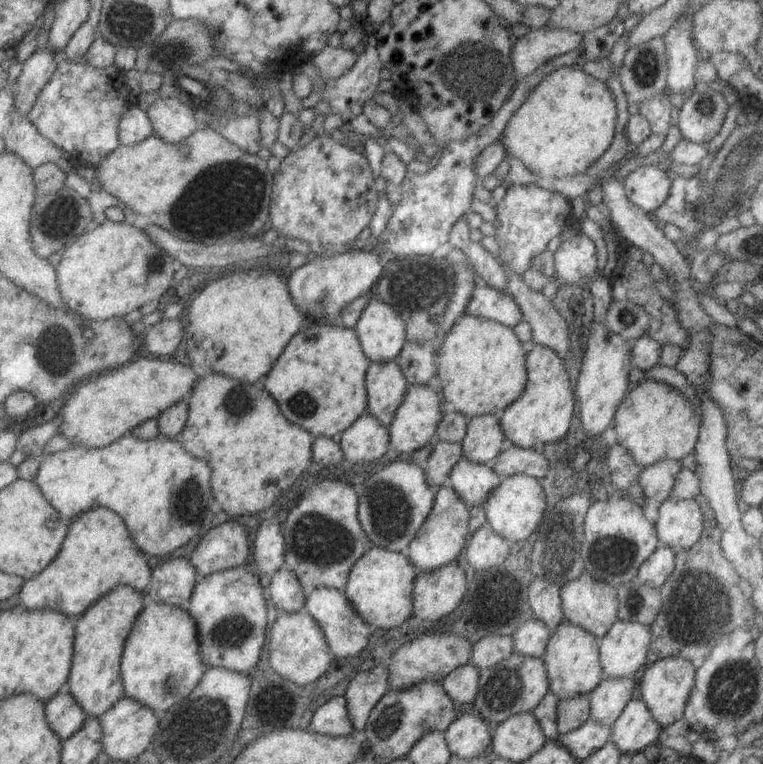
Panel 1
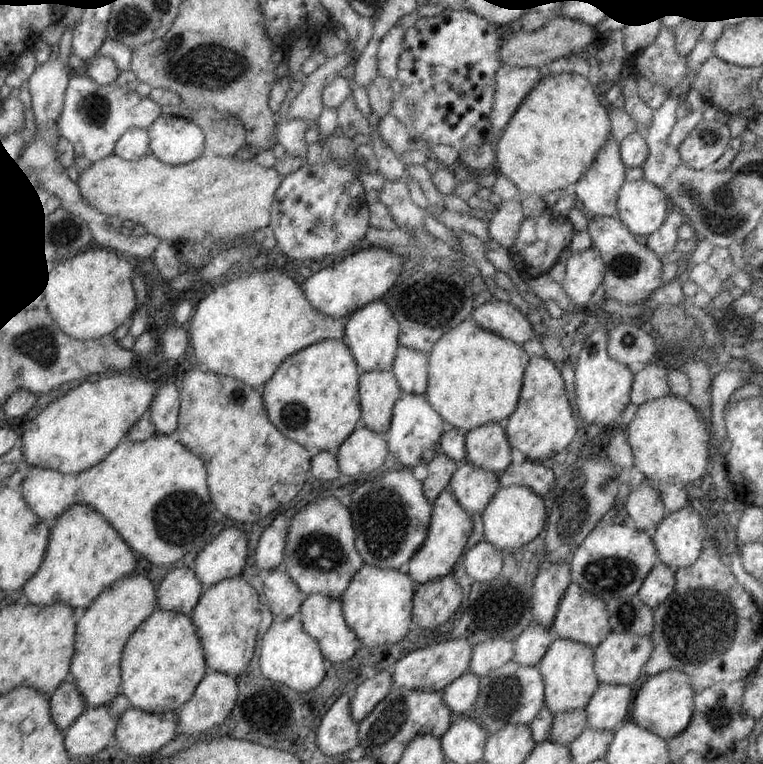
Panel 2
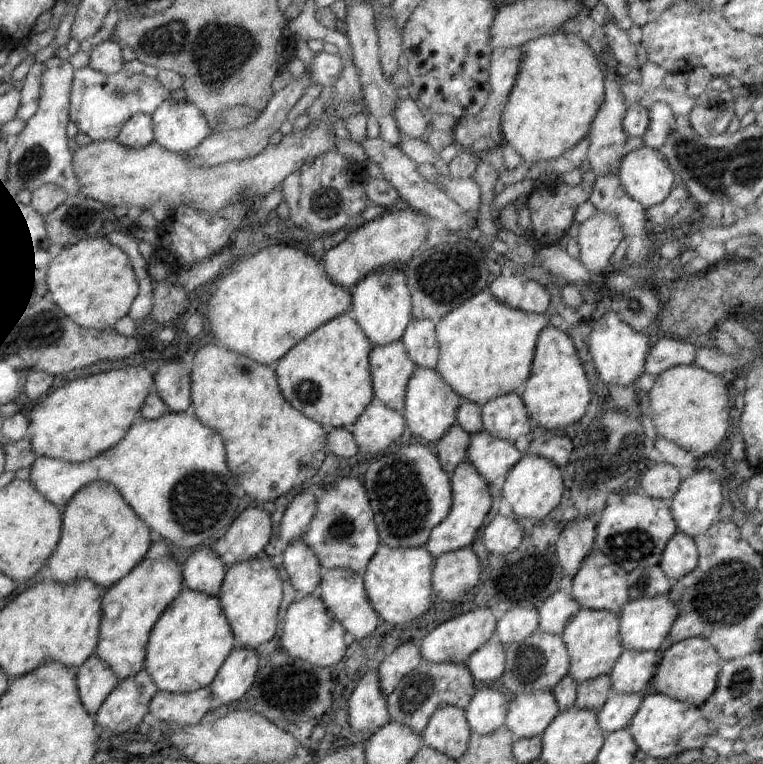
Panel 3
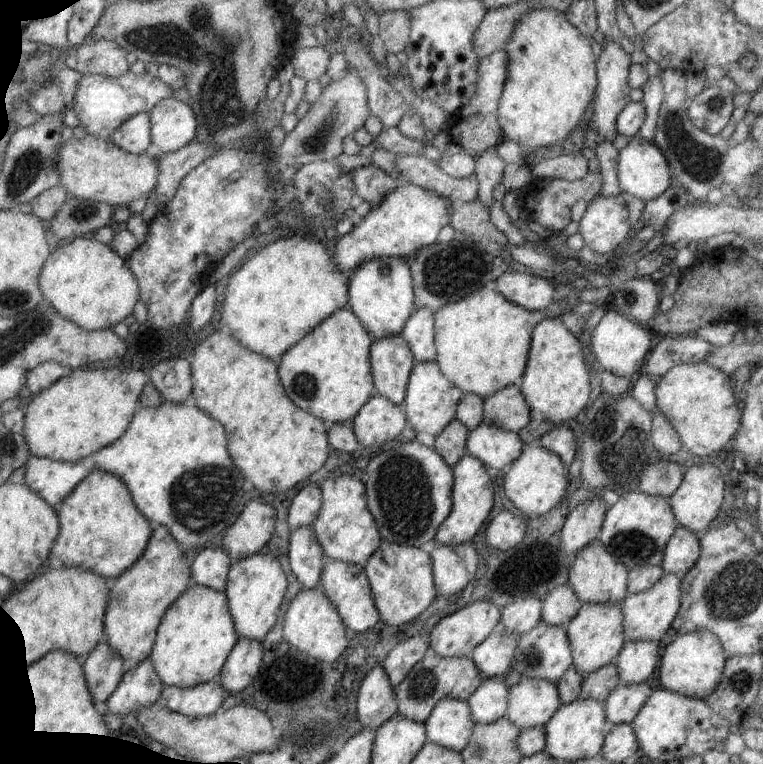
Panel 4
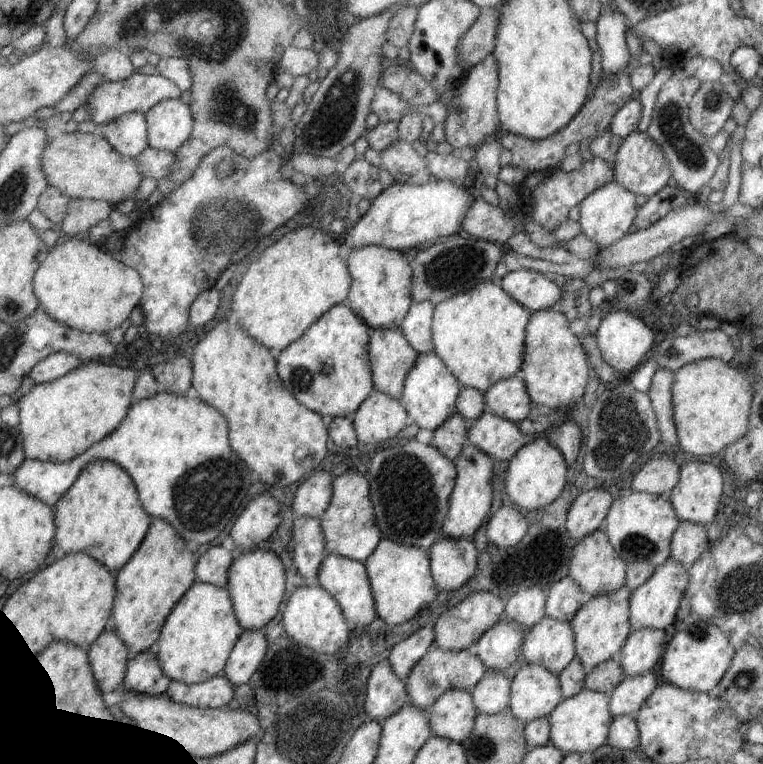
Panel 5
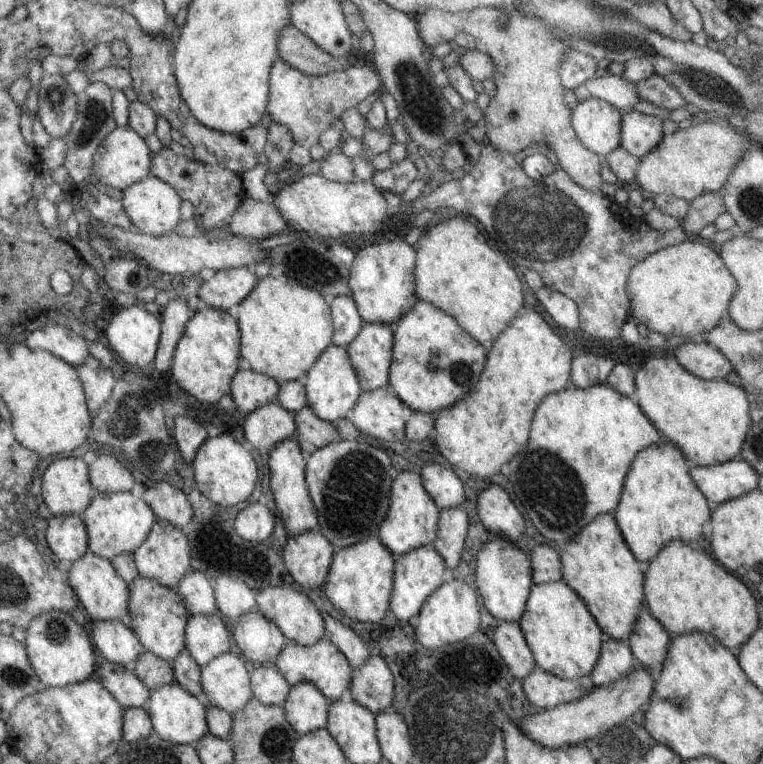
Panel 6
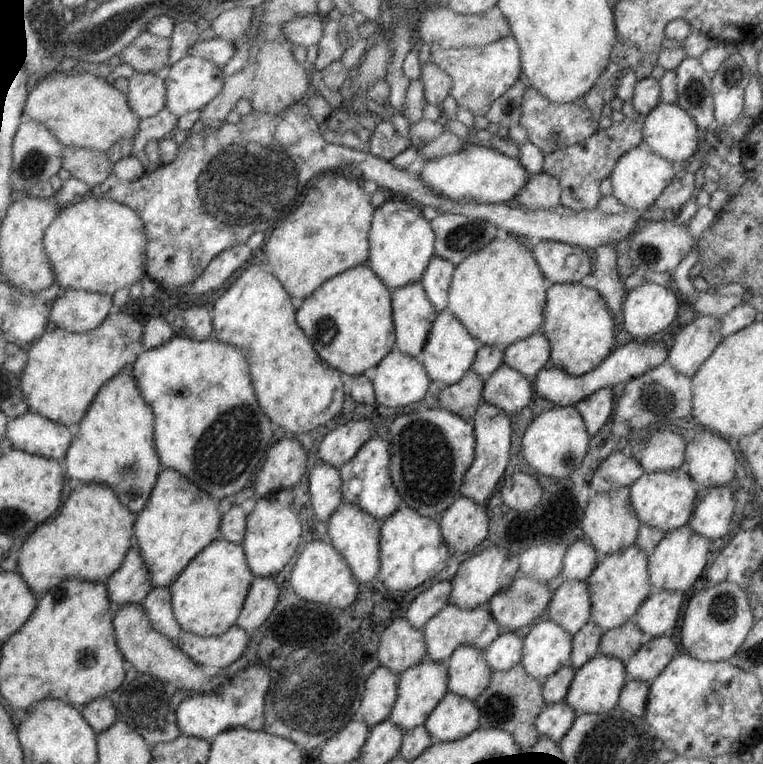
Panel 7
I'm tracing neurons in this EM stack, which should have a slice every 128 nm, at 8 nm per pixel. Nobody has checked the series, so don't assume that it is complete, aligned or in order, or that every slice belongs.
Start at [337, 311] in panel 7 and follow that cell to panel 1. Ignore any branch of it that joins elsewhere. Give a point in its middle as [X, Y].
[319, 382]

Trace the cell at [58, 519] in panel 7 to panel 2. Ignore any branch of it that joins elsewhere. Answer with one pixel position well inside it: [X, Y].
[21, 645]

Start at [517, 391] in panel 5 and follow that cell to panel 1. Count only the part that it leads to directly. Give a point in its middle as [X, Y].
[484, 436]

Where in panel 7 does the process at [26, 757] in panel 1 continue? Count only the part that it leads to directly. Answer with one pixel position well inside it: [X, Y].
[67, 651]

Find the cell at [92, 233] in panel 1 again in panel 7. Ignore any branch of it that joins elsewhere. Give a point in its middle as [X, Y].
[95, 246]

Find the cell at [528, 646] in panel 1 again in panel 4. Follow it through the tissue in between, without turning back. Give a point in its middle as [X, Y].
[560, 606]

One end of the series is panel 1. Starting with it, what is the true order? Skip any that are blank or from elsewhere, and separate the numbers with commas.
1, 2, 3, 4, 5, 6, 7

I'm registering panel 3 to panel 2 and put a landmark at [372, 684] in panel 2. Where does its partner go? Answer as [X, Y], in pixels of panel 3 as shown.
[392, 664]

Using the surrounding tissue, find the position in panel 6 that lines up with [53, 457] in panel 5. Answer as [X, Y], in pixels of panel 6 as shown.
[709, 457]

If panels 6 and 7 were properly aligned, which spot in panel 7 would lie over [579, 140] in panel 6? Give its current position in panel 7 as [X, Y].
[212, 101]

